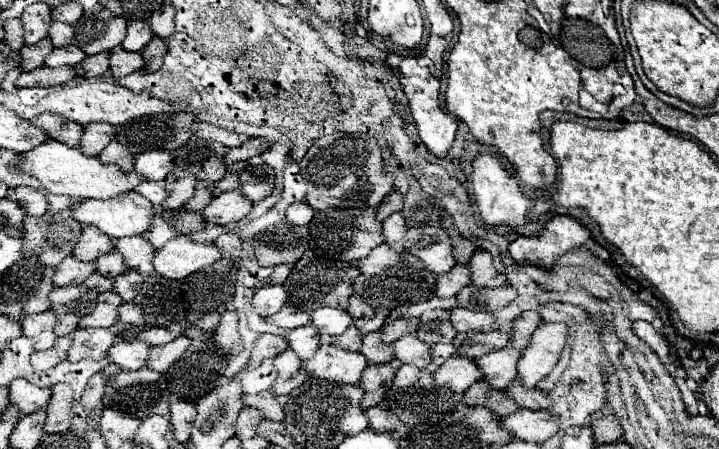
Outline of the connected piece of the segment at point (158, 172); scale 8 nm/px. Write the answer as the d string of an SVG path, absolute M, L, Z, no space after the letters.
M166 150L144 152L134 162L134 170L138 170L140 174L146 174L146 178L154 182L164 180L172 172L172 168L174 168L174 158Z

